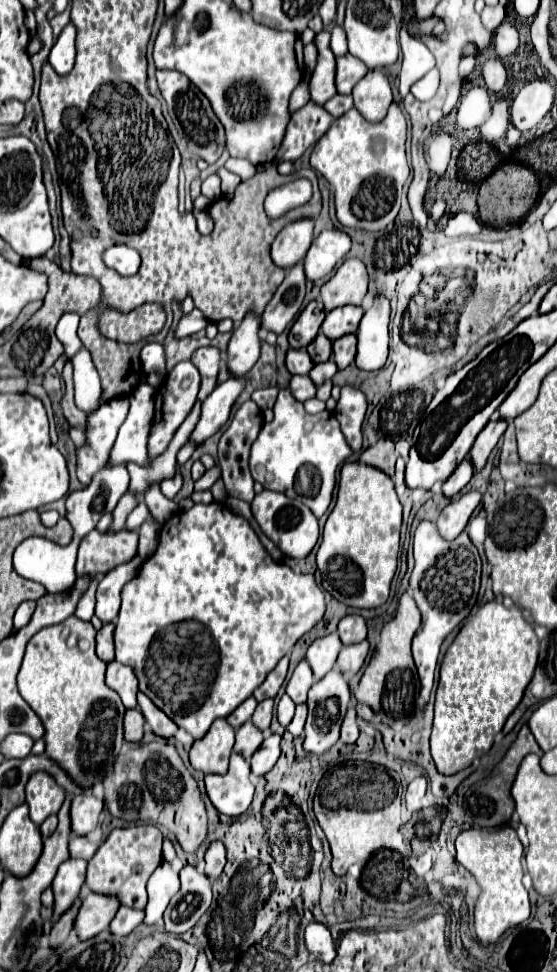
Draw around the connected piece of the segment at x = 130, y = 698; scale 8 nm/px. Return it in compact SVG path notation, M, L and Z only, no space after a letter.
M115 660L109 662L107 664L107 686L113 688L121 696L125 708L137 708L139 688L137 688L137 678L133 676L133 670L129 666L115 662Z

